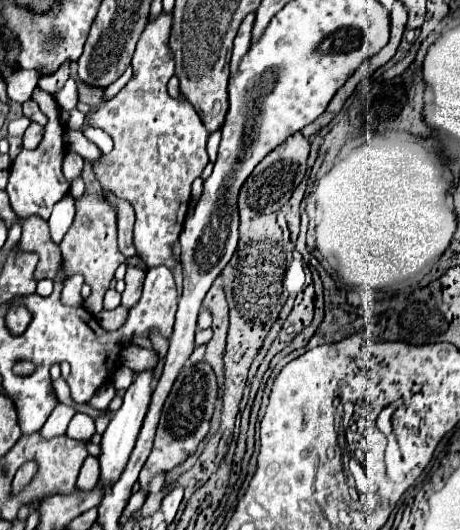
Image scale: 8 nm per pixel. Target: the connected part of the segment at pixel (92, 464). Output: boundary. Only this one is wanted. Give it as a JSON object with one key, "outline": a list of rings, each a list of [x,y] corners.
{"outline":[[[88,457],[80,469],[80,477],[78,477],[78,489],[84,489],[88,491],[90,487],[98,485],[98,479],[100,479],[100,465],[98,465],[98,459],[96,457]]]}

